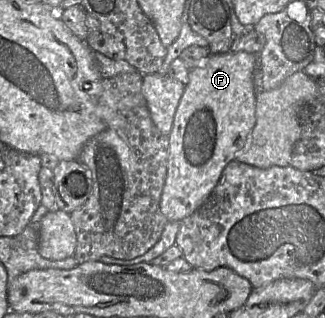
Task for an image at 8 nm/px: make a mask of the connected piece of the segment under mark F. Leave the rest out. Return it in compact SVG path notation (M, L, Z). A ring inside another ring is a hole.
M247 52L210 54L200 65L189 71L189 82L177 107L169 134L167 176L160 199L160 211L168 222L181 222L208 199L224 168L248 145L256 124L256 90L253 76L258 67L258 55Z

